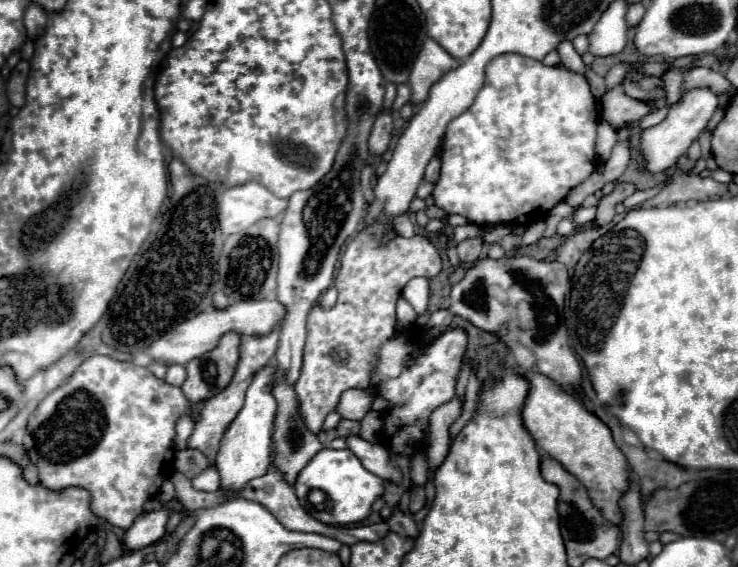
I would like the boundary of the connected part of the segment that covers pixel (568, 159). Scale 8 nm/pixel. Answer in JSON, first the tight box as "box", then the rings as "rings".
{"box":[434,54,598,226],"rings":[[[504,54],[498,56],[496,60],[492,60],[486,68],[486,82],[482,86],[482,90],[478,92],[472,108],[468,108],[464,114],[460,114],[458,118],[454,118],[448,124],[448,130],[444,134],[444,142],[442,142],[442,152],[440,152],[440,162],[442,162],[442,172],[440,172],[440,180],[434,186],[434,202],[438,208],[442,208],[446,214],[460,214],[464,216],[468,222],[476,224],[476,226],[490,226],[490,224],[532,224],[538,220],[544,220],[548,216],[548,212],[566,198],[566,194],[582,184],[594,170],[596,170],[596,154],[594,154],[594,140],[596,140],[596,124],[598,124],[598,112],[596,112],[596,98],[590,92],[588,80],[582,74],[574,74],[568,70],[560,70],[560,68],[548,68],[538,60],[530,60],[518,54]]]}

